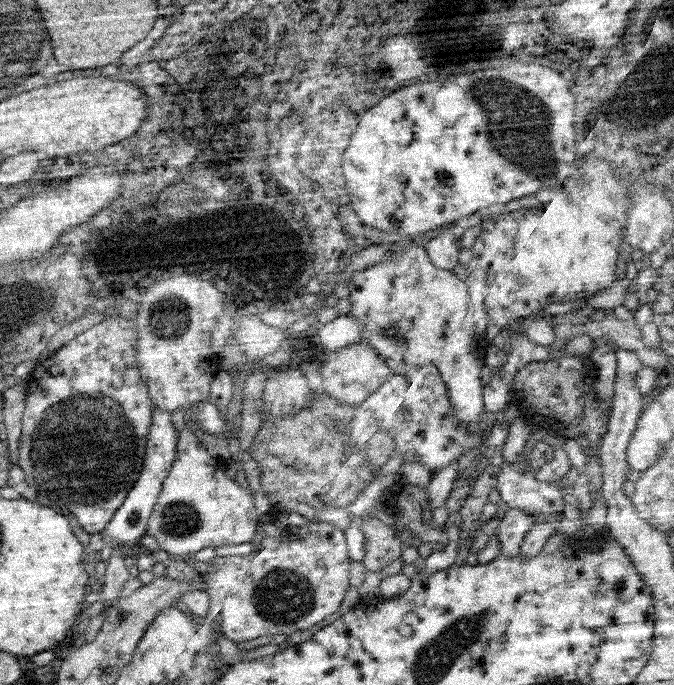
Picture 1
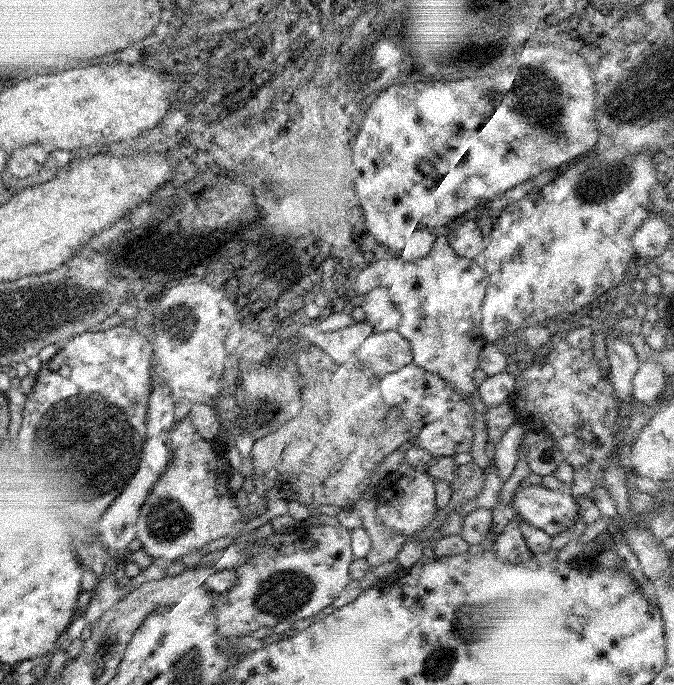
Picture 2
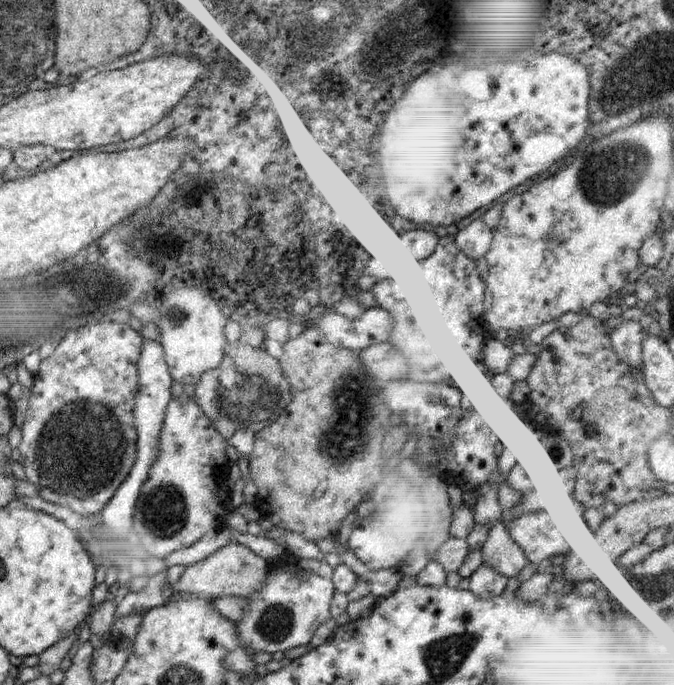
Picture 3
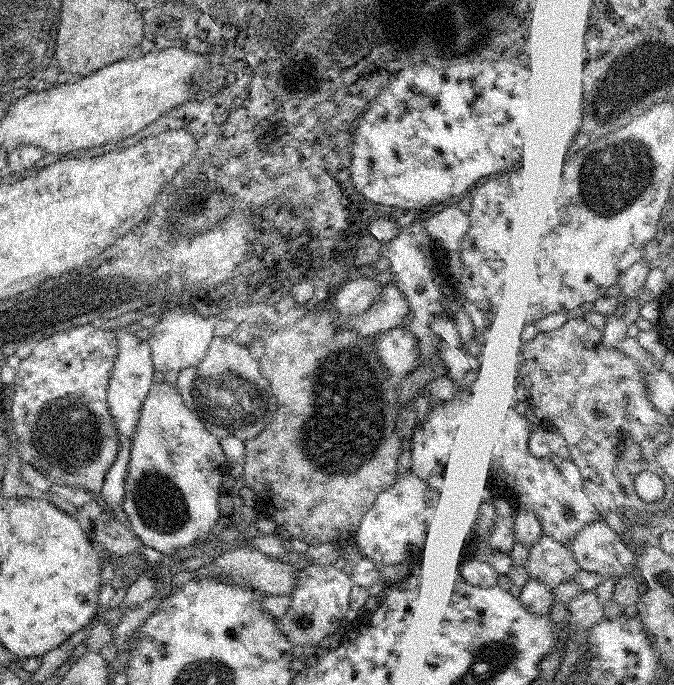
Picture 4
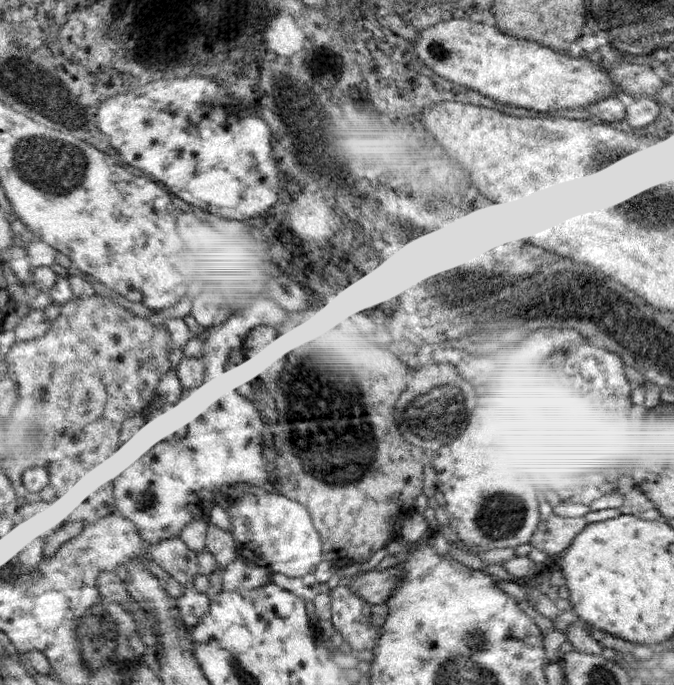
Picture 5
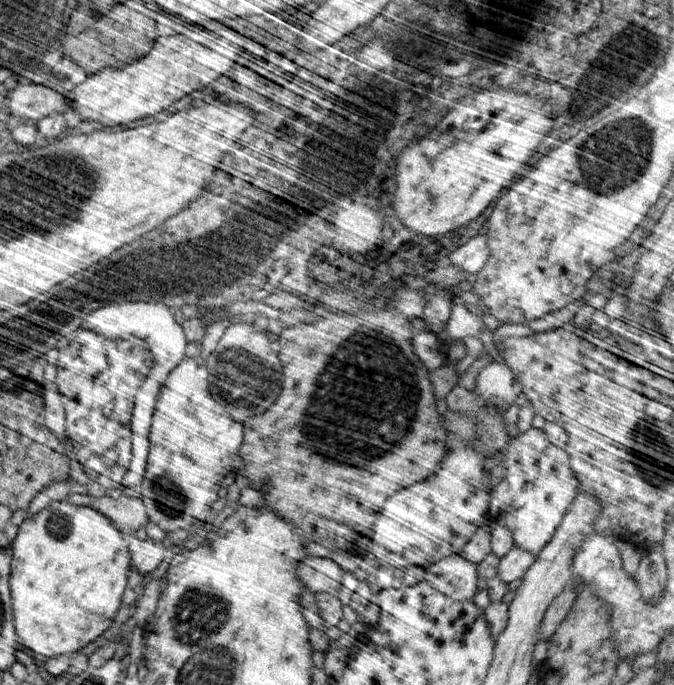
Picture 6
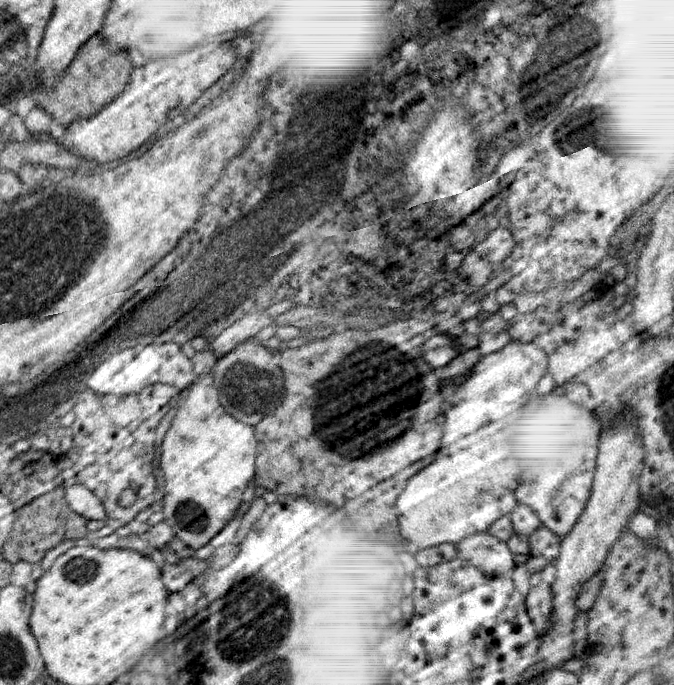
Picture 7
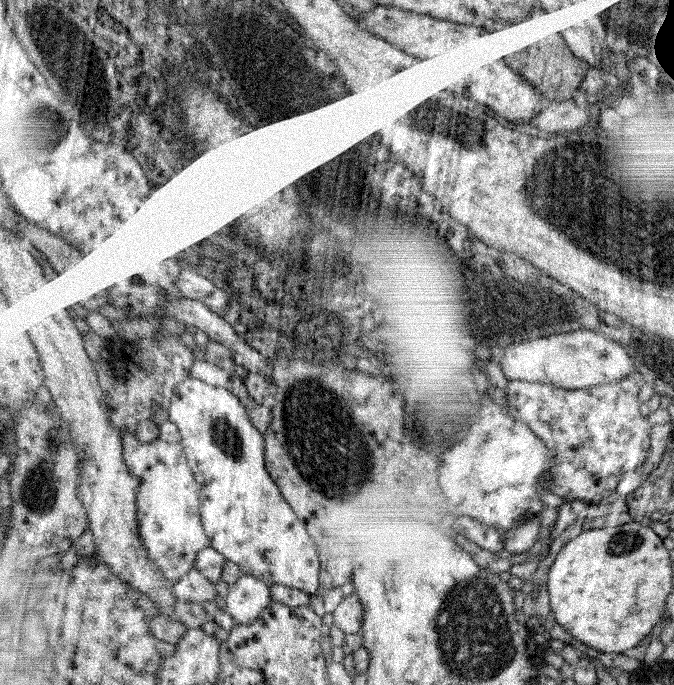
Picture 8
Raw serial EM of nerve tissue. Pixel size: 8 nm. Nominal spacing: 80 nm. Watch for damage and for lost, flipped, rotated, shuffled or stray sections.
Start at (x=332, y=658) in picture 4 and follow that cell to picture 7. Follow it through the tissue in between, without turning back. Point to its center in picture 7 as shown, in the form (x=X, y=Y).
(x=472, y=635)

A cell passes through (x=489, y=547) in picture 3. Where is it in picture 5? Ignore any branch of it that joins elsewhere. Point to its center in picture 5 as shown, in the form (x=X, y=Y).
(x=172, y=556)

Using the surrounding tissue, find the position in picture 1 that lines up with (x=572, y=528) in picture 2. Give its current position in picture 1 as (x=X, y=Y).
(x=569, y=524)

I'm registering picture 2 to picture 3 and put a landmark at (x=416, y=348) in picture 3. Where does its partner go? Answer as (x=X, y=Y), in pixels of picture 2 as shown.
(x=433, y=338)

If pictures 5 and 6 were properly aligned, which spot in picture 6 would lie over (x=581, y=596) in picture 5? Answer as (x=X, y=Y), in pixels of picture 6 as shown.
(x=108, y=597)

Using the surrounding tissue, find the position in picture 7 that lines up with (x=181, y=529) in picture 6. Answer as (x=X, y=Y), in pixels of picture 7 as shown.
(x=216, y=543)

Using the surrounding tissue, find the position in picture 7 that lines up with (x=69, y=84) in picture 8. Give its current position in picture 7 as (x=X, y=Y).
(x=557, y=97)

